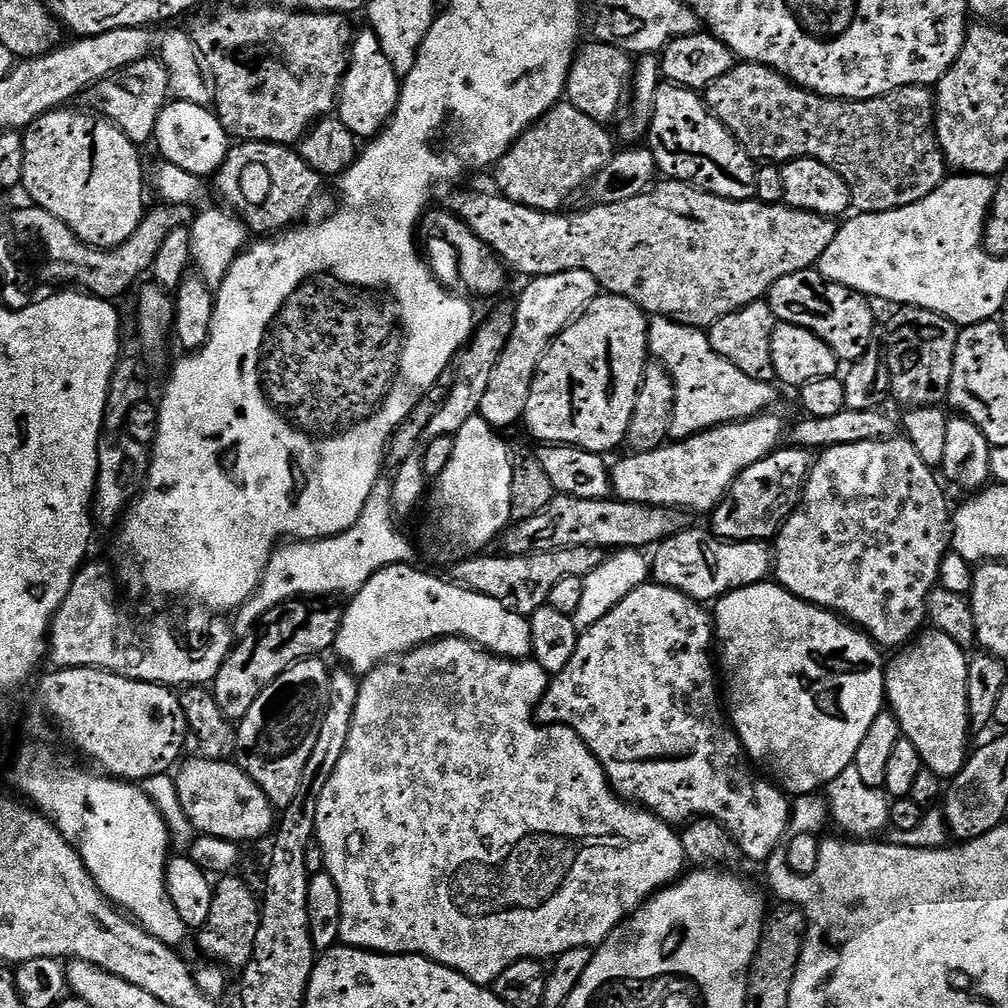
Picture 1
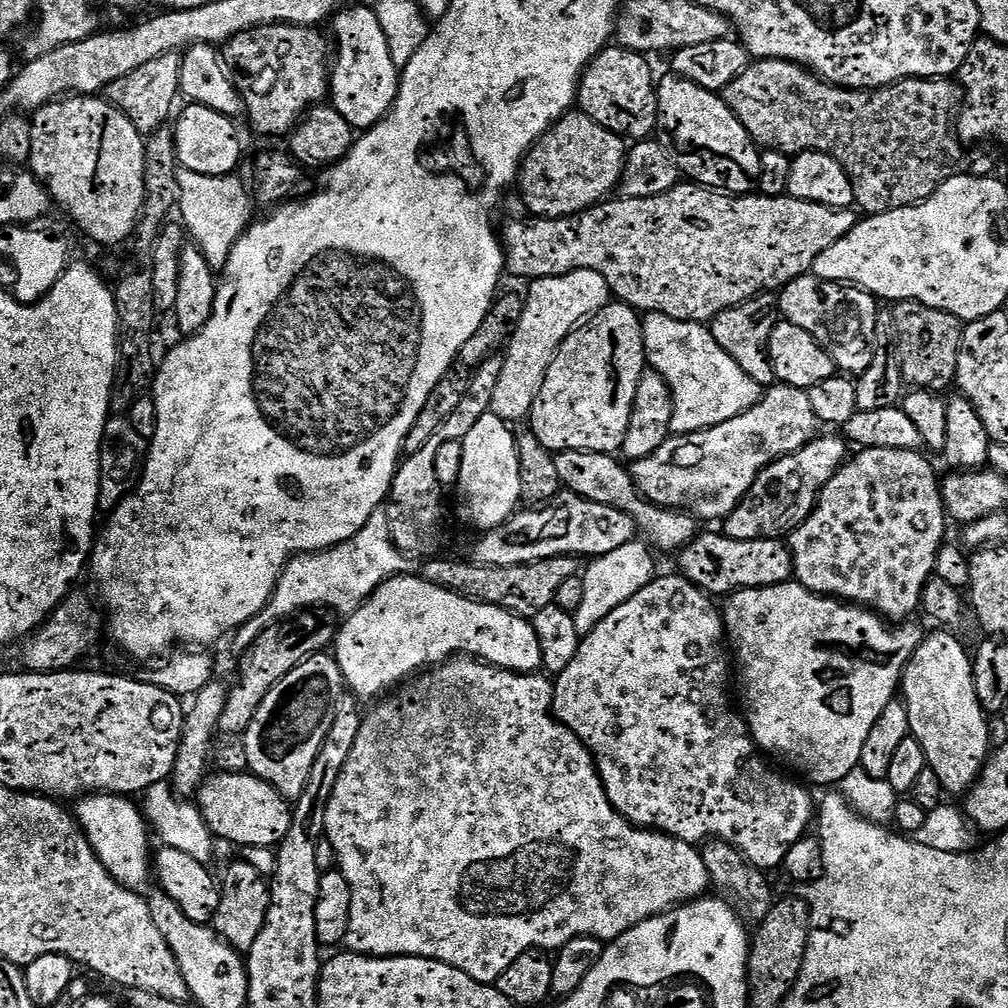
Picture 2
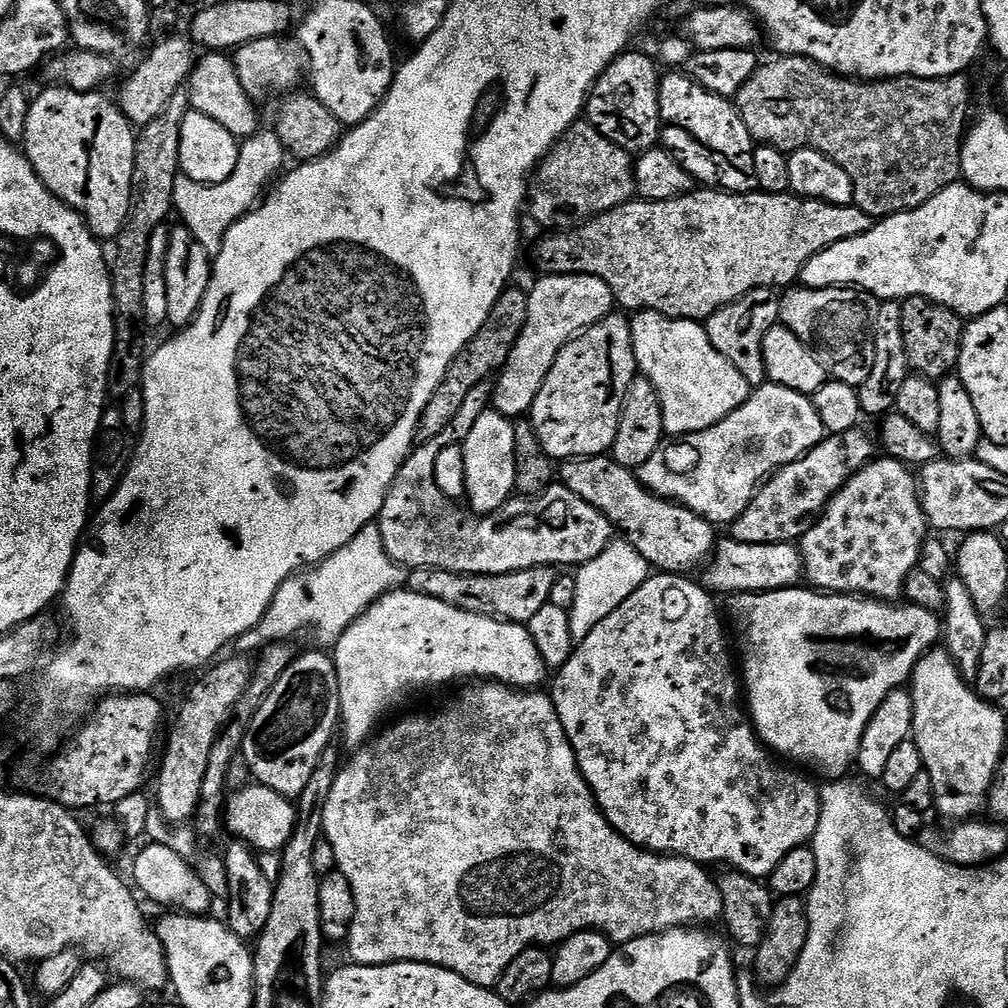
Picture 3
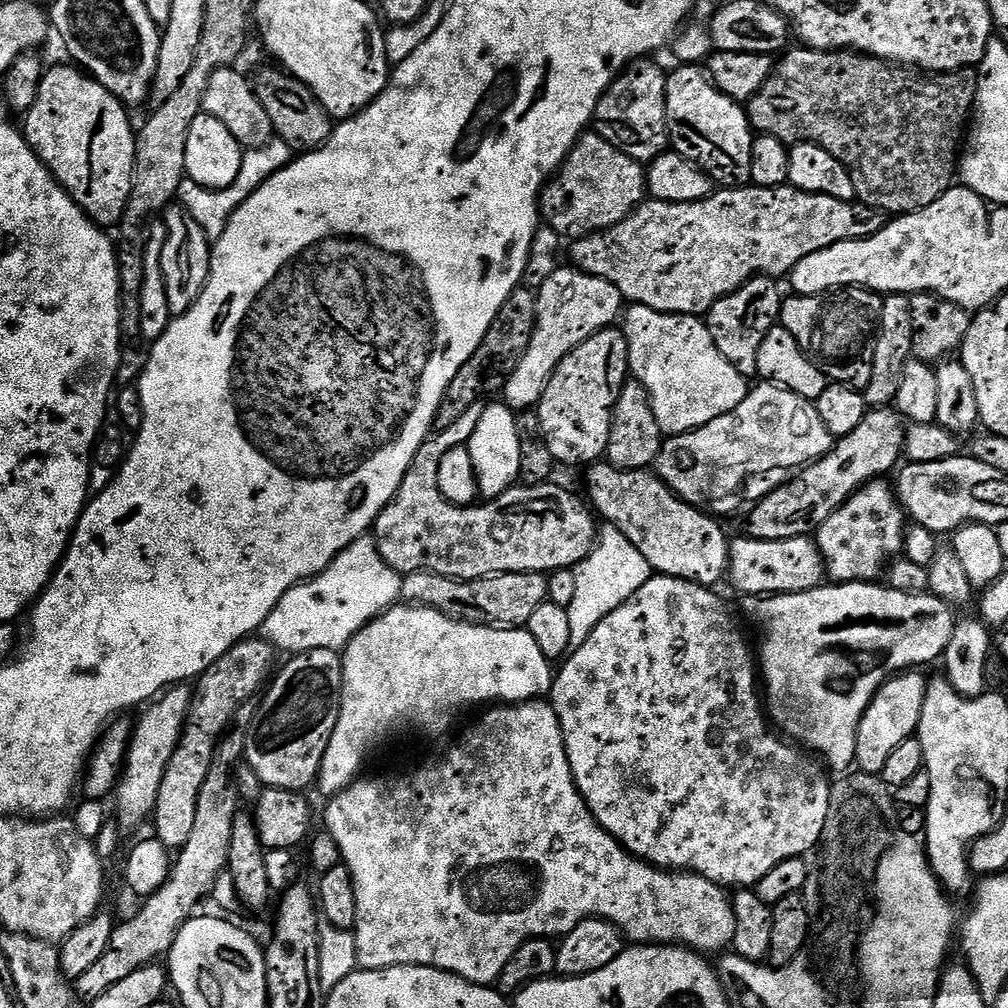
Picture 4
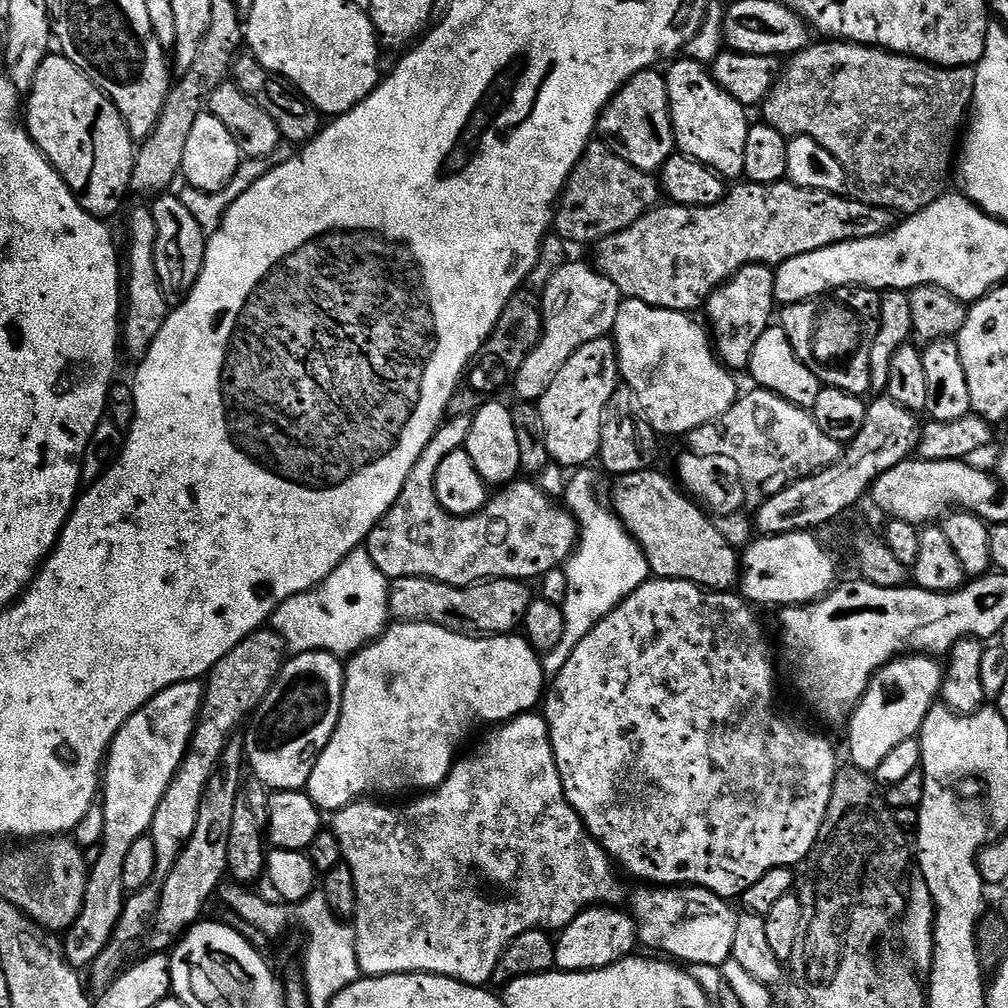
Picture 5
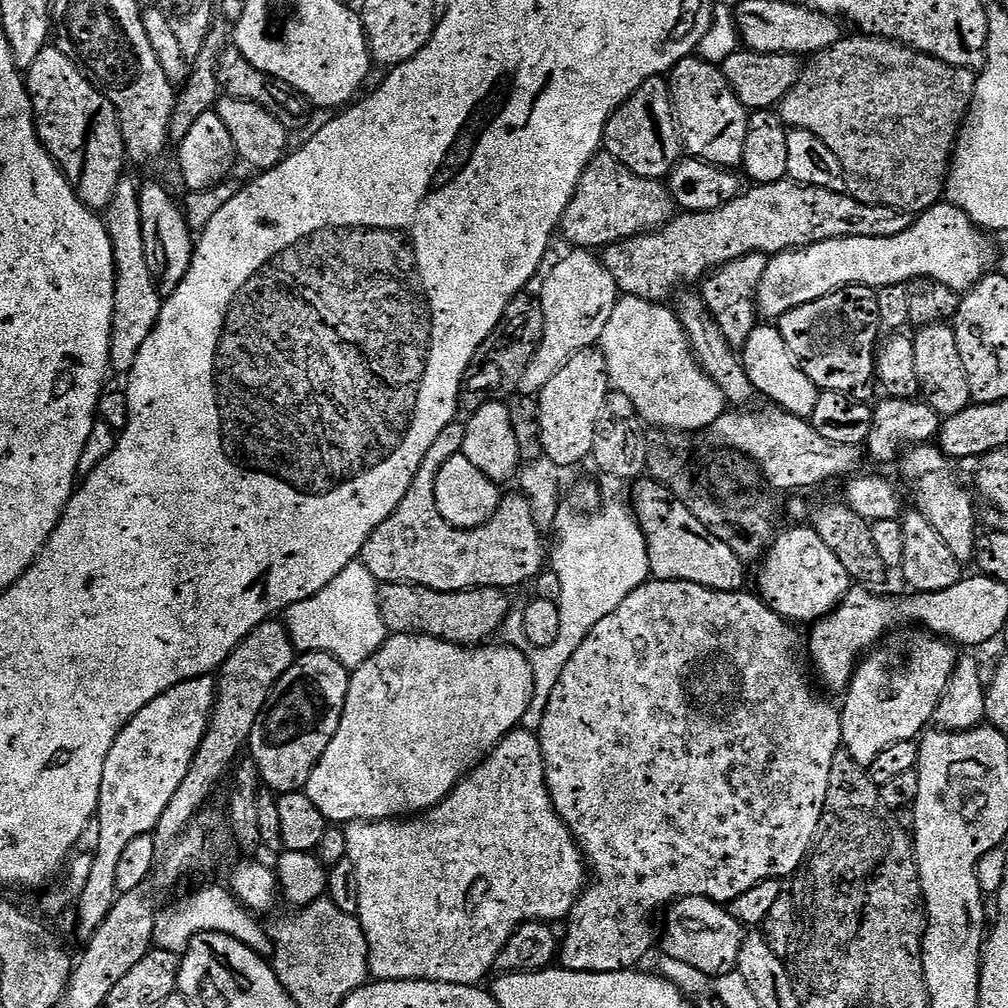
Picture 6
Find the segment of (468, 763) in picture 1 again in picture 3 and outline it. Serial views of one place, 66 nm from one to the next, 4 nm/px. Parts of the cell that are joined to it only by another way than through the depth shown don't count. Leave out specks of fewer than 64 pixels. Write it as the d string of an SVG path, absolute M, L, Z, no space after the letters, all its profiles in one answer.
M472 682L460 692L460 700L452 700L449 704L444 704L440 708L440 712L420 712L417 716L404 716L397 724L392 724L384 733L373 735L359 749L360 752L352 761L345 763L339 769L336 776L336 781L333 784L333 789L330 790L329 797L326 798L324 806L324 831L323 839L330 842L330 846L334 846L334 858L336 866L340 873L348 879L350 886L354 890L354 902L356 903L356 913L354 914L354 926L350 930L346 941L346 949L352 957L351 963L354 964L398 964L402 960L413 960L419 964L436 964L440 968L450 970L454 974L458 974L462 978L466 978L470 982L474 982L483 988L492 988L499 980L500 975L506 970L506 966L510 966L510 962L514 962L514 958L518 958L518 954L522 954L522 950L527 948L535 948L537 946L559 946L566 938L570 938L579 932L595 930L601 932L602 935L608 937L613 945L619 946L630 942L633 938L642 938L649 936L655 932L664 932L667 928L683 928L685 926L712 926L712 923L719 921L724 915L724 903L722 902L722 894L720 893L719 883L714 879L707 867L703 864L696 864L692 860L686 859L684 856L670 856L667 854L657 854L649 852L647 848L640 848L637 844L631 844L627 838L618 830L614 830L614 826L610 826L610 822L600 813L600 807L596 804L596 799L592 793L592 787L586 782L586 778L580 773L580 767L576 761L574 750L568 741L566 730L562 726L562 722L558 718L556 708L552 704L551 695L540 693L540 690L521 690L518 688L510 688L507 684L497 684L495 682Z

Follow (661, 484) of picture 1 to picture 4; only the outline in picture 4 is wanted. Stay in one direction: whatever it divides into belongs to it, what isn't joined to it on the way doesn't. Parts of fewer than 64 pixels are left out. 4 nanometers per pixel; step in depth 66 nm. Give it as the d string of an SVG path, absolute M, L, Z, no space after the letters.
M760 382L757 385L739 406L722 414L722 418L714 418L714 422L706 422L706 426L695 428L693 432L668 436L660 445L654 471L661 482L687 504L707 510L716 518L725 518L739 506L740 500L736 495L743 490L747 480L752 480L755 476L768 476L783 468L799 470L814 460L821 460L834 447L834 438L830 430L826 430L826 422L822 422L813 401L779 388L776 384Z

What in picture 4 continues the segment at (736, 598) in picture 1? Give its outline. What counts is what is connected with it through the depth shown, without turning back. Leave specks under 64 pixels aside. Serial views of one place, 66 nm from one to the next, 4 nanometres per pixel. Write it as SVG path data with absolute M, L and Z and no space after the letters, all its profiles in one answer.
M856 580L853 584L829 583L827 586L811 588L805 592L781 592L775 596L744 596L744 612L748 620L760 631L760 652L758 648L758 672L762 677L762 684L768 687L766 692L766 708L774 721L775 727L785 737L799 742L805 749L811 750L829 769L847 773L848 767L856 764L856 731L880 687L889 678L909 670L915 669L916 664L928 664L931 660L939 661L946 650L946 642L950 642L952 625L954 623L953 609L945 600L940 600L931 594L906 594L885 586L880 582L865 582Z

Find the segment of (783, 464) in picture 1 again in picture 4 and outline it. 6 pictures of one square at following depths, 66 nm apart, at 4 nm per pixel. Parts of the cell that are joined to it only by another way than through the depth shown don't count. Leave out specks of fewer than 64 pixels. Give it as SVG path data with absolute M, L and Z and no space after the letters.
M891 407L869 410L858 430L839 437L821 460L814 460L799 469L793 475L796 476L793 480L778 485L753 506L748 516L747 535L754 540L811 537L822 526L822 522L826 522L834 510L841 508L857 489L870 480L885 477L886 472L901 463L905 427L900 413Z

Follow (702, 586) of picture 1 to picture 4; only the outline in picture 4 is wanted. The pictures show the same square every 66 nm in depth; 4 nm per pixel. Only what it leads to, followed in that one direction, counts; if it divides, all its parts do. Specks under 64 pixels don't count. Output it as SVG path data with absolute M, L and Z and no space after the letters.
M799 536L789 540L743 539L733 539L728 549L727 579L732 580L740 594L775 596L781 592L805 592L821 587L826 576L824 560L809 537Z

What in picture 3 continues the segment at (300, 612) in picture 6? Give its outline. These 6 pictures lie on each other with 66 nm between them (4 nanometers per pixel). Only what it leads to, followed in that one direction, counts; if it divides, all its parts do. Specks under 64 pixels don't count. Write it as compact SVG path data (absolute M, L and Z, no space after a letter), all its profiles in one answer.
M379 523L368 524L354 539L346 542L322 563L286 578L274 594L266 614L246 634L236 639L234 648L240 654L256 654L268 647L291 641L291 636L309 628L320 640L335 642L376 600L405 583L406 572L386 554Z

